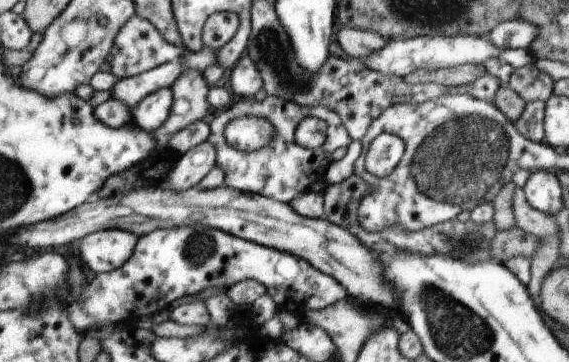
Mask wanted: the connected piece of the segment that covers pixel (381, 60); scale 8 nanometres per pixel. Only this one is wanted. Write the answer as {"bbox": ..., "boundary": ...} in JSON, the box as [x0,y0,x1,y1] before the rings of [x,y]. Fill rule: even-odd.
{"bbox":[363,34,532,77],"boundary":[[[458,34],[458,36],[418,36],[409,39],[395,39],[388,41],[386,46],[380,50],[368,54],[363,64],[370,70],[376,70],[382,74],[392,74],[403,77],[417,70],[447,69],[463,64],[480,64],[496,58],[513,69],[521,66],[532,65],[532,52],[522,49],[496,48],[490,44],[487,35],[476,36],[476,34]]]}

